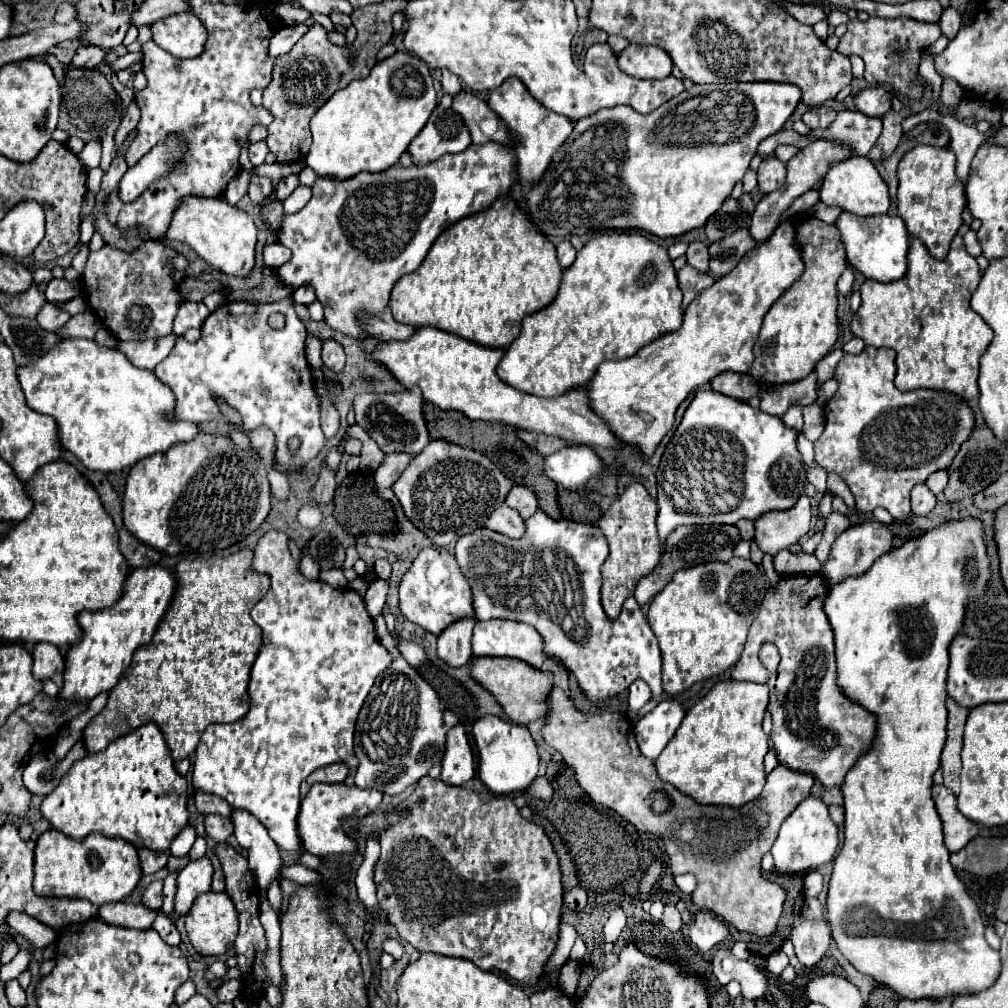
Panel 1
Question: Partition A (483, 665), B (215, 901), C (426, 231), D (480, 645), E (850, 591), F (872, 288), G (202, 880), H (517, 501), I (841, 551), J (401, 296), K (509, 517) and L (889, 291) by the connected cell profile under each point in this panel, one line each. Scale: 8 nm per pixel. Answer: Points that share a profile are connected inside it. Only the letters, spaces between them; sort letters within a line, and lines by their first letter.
A
B
C
D
E
F L
G
H
I
J
K

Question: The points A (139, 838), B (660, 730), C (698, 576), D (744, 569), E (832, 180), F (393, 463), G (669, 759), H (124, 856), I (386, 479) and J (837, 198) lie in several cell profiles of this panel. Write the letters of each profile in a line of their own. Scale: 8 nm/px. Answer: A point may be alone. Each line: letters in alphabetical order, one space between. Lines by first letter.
A
B
C D
E J
F I
G
H

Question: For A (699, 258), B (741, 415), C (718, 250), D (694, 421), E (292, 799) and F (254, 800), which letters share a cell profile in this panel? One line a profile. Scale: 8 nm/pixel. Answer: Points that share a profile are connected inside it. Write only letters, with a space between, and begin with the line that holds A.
A
B D
C
E F

